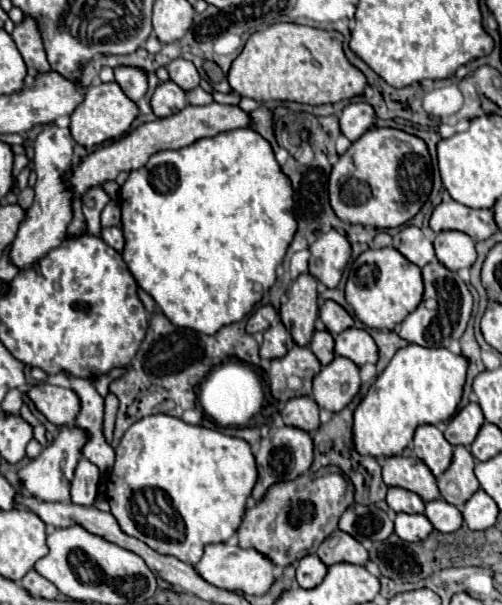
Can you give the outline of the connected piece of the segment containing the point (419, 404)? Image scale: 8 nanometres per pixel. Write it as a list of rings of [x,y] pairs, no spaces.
[[[408,345],[400,349],[354,411],[352,439],[356,453],[372,455],[376,459],[400,455],[412,441],[416,427],[436,425],[454,415],[462,397],[464,379],[466,359],[462,355],[454,355],[444,347],[426,349]]]

